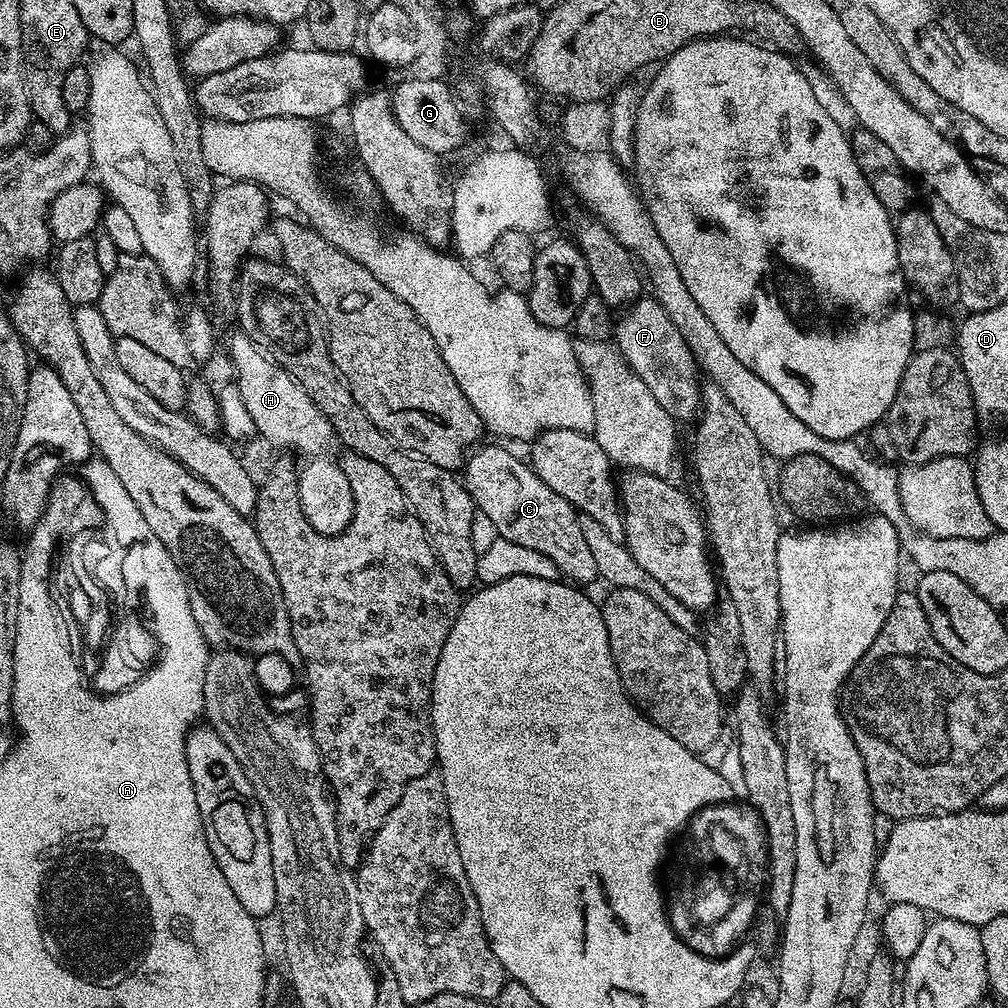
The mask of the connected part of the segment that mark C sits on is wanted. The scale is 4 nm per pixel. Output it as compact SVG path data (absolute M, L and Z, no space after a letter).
M496 444L479 448L463 465L462 483L479 515L494 522L497 537L518 542L518 546L530 546L530 550L538 550L538 554L546 554L546 558L554 562L557 573L573 585L585 586L591 580L595 581L594 558L582 535L581 517L572 504L554 494L554 490L534 474L531 466L525 461L523 464L514 453Z

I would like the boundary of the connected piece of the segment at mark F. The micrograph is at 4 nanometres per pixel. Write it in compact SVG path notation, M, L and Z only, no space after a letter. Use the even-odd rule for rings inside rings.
M641 298L619 313L614 324L614 347L623 356L634 374L646 382L646 390L658 398L658 406L673 420L693 421L699 413L701 381L696 381L698 365L686 346L678 326L670 322L670 314L655 298ZM648 299L648 300L647 300ZM620 316L620 320L619 320Z

